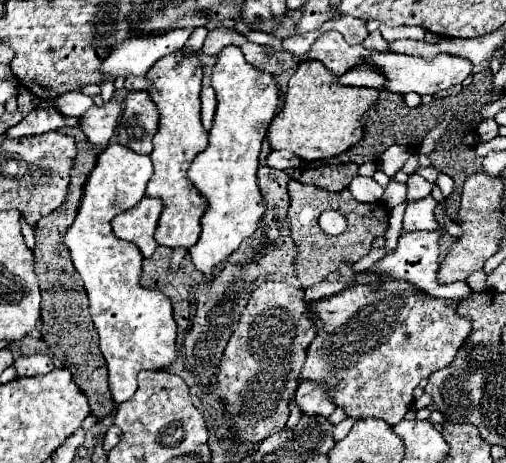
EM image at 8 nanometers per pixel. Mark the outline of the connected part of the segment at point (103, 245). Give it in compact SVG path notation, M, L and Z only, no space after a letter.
M108 144L88 174L78 214L64 236L74 268L90 298L92 322L100 334L100 350L106 358L108 384L116 404L126 402L136 392L136 374L142 368L160 370L176 360L178 324L172 302L162 290L140 284L142 252L112 232L112 218L134 208L144 198L152 174L149 155L136 154L122 144Z

